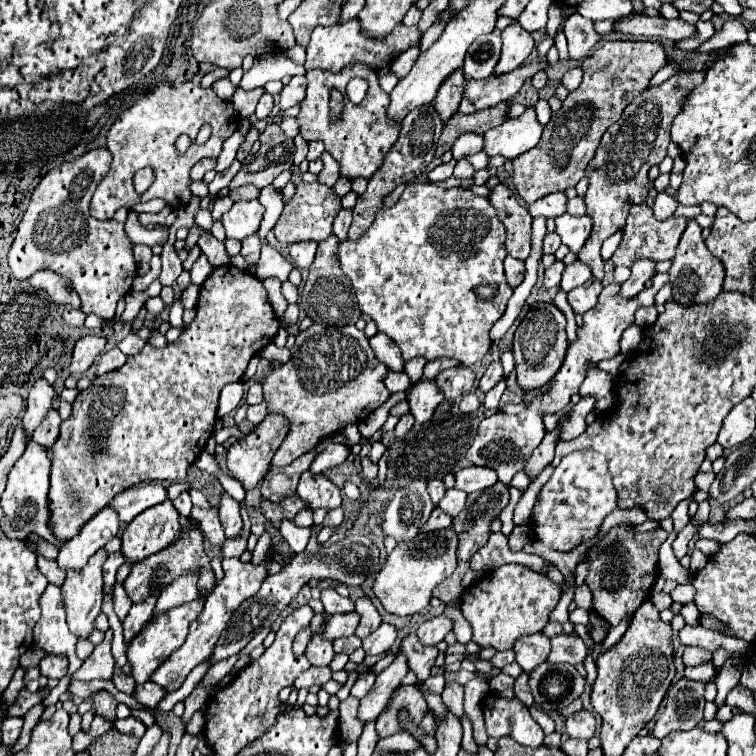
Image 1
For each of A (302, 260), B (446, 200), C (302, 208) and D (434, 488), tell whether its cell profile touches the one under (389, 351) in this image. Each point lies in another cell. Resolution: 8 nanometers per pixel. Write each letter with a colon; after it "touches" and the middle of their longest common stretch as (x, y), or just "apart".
A: apart
B: touches (394, 343)
C: apart
D: apart

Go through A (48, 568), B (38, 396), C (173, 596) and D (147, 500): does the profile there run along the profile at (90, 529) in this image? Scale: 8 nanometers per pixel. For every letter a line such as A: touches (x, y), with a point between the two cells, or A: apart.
A: touches (60, 567)
B: apart
C: apart
D: touches (114, 512)

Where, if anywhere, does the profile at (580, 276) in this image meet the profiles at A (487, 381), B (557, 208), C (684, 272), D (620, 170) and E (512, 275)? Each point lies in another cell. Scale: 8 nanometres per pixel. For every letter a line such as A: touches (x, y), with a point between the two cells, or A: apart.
A: apart
B: apart
C: apart
D: touches (586, 265)
E: apart

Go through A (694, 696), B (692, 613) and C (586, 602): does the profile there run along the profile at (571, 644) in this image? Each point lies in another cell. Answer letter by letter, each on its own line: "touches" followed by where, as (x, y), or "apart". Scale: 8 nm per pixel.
A: apart
B: apart
C: apart

